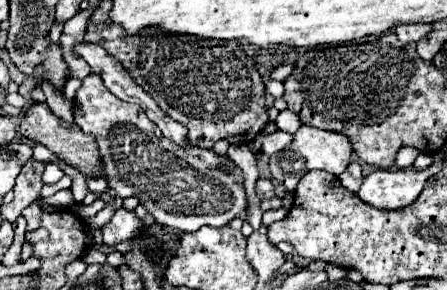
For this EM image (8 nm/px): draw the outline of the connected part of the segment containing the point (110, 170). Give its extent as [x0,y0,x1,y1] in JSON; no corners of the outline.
[74,74,246,232]

